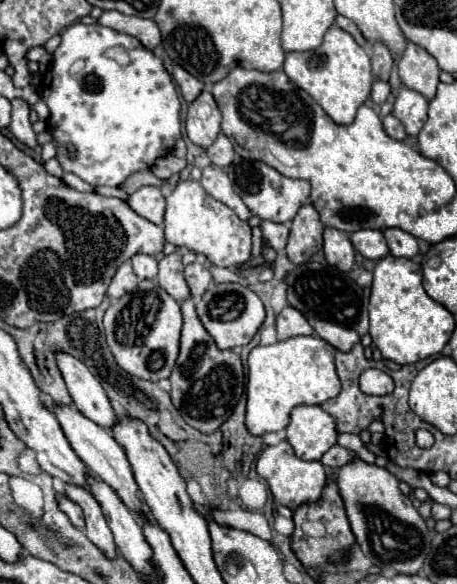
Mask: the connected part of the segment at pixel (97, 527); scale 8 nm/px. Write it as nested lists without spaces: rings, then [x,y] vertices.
[[[67,484],[65,488],[65,494],[77,502],[83,512],[85,512],[85,522],[87,522],[87,528],[85,528],[85,534],[87,538],[109,558],[109,560],[115,560],[117,558],[117,546],[113,542],[113,534],[109,530],[109,524],[101,512],[101,506],[99,502],[89,494],[85,492],[83,488],[73,488],[71,484]]]

